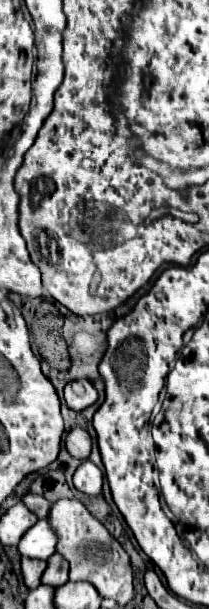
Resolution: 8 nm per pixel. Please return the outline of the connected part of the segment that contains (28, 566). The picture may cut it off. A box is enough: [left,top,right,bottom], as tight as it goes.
[22,558,46,588]

